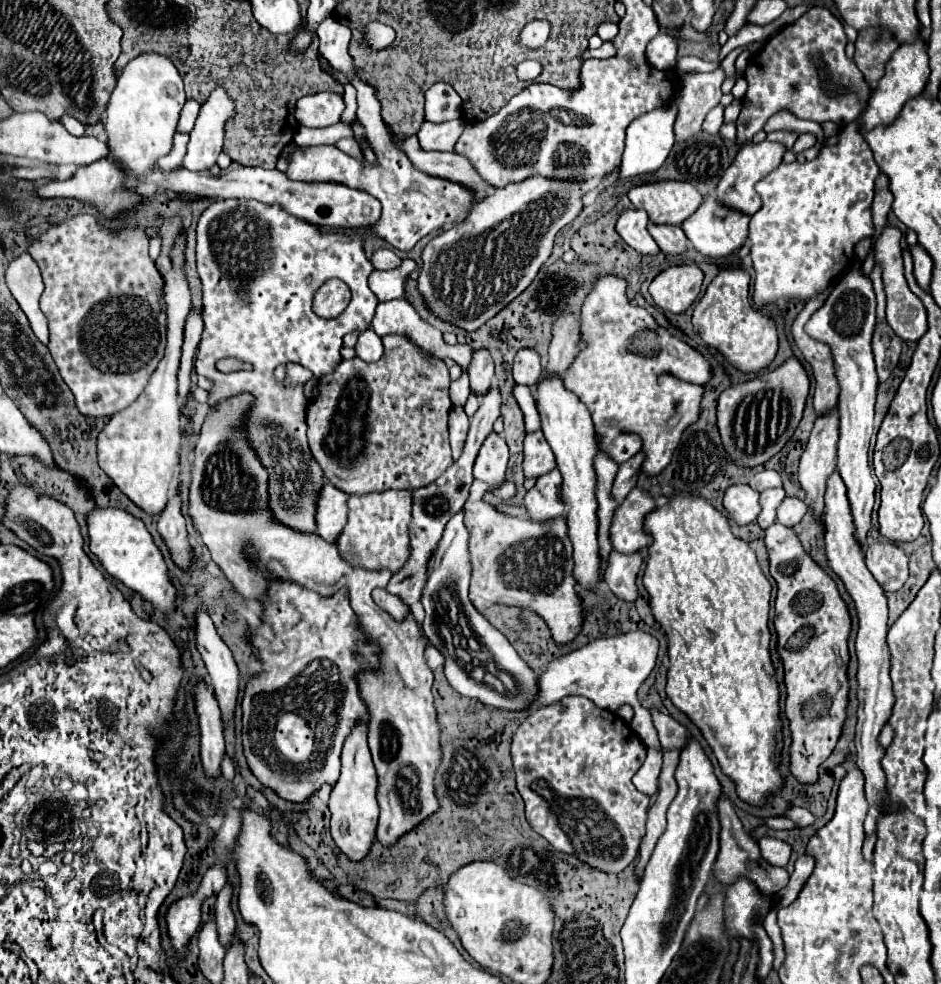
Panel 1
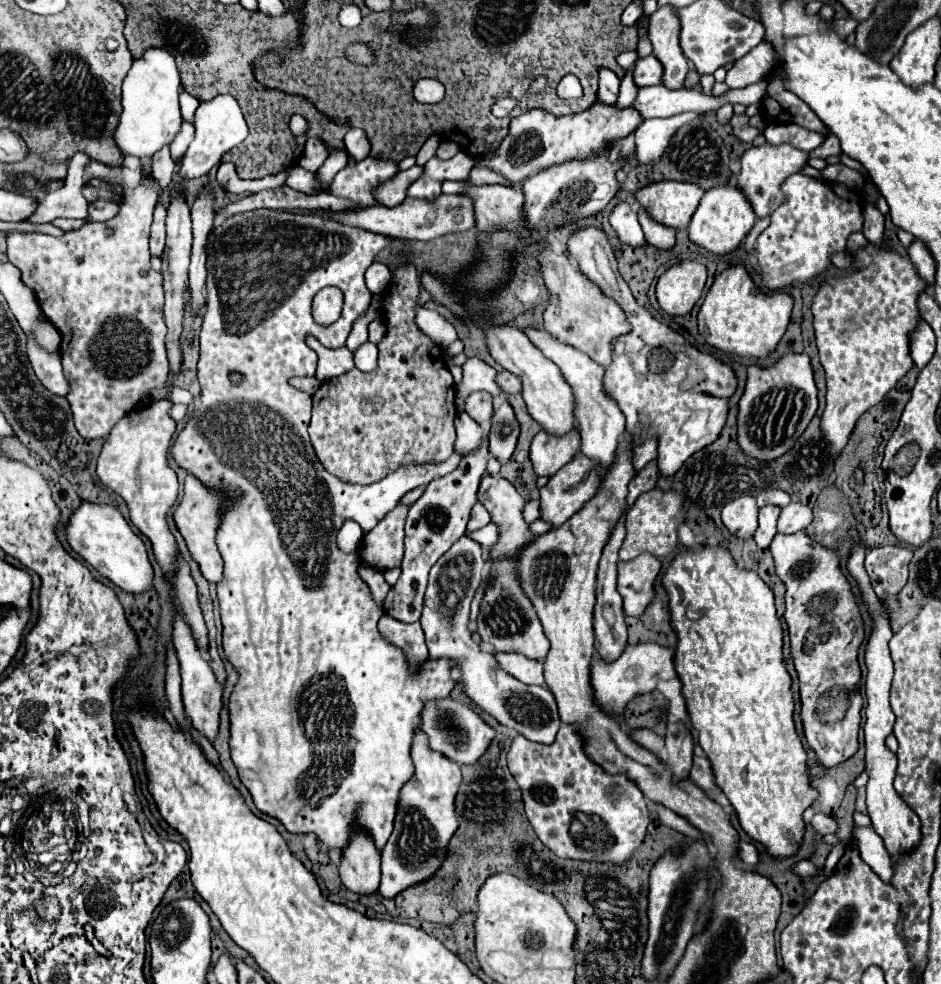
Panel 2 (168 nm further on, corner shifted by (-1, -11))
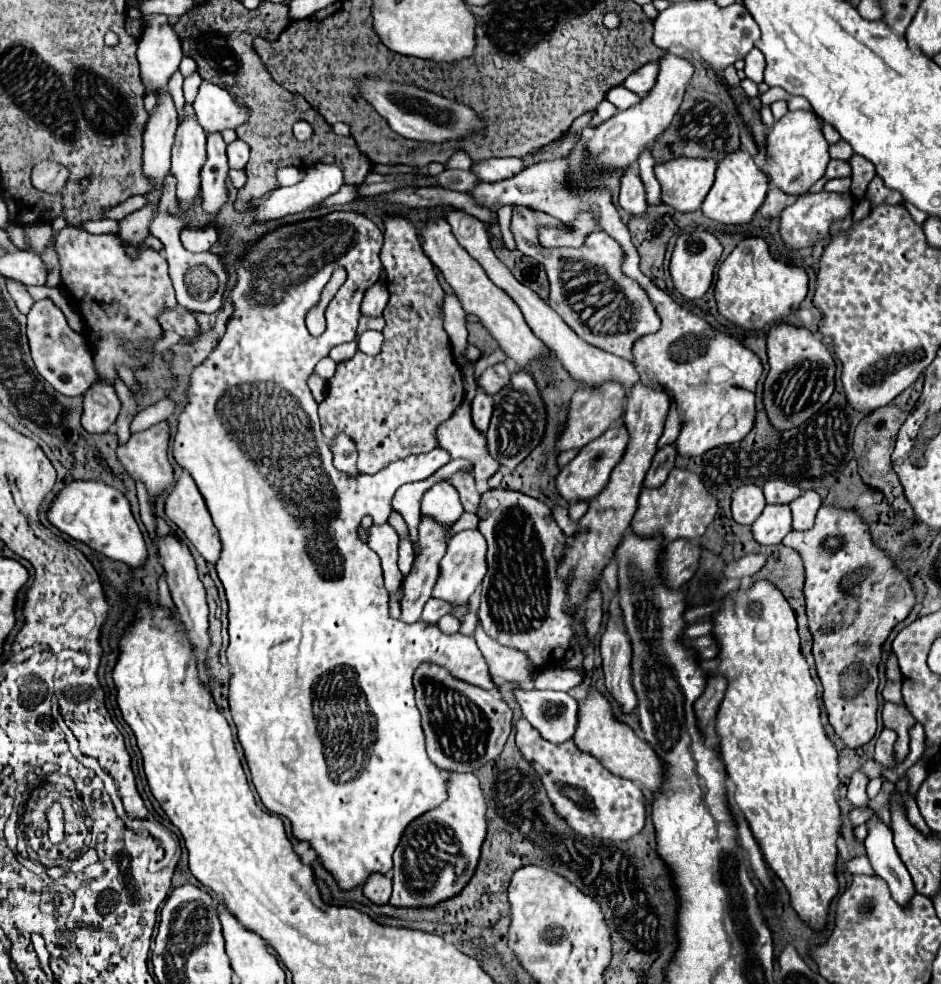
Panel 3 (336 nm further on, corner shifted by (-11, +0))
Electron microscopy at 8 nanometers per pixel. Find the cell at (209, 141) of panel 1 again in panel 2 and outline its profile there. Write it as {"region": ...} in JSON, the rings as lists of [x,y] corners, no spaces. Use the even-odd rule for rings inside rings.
{"region":[[[223,94],[223,96],[215,96],[213,100],[201,102],[199,108],[195,110],[195,138],[189,144],[189,150],[183,158],[181,170],[179,174],[185,180],[193,180],[193,178],[201,178],[205,174],[209,174],[209,170],[221,162],[221,156],[231,150],[233,146],[237,146],[245,136],[247,136],[247,122],[243,118],[243,112],[239,108],[239,104],[235,102],[233,96]]]}

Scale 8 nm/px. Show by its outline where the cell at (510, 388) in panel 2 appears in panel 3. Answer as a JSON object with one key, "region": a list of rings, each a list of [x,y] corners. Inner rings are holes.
{"region":[[[497,363],[485,369],[485,373],[479,377],[479,387],[487,393],[499,393],[507,383],[511,381],[511,371],[505,367],[505,363]]]}

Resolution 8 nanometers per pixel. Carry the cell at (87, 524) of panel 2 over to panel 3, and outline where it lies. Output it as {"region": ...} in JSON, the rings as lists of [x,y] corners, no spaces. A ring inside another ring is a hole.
{"region":[[[73,481],[55,499],[47,513],[49,521],[69,537],[83,541],[97,553],[127,563],[129,567],[143,567],[147,563],[147,545],[143,533],[131,513],[127,497],[99,481]]]}

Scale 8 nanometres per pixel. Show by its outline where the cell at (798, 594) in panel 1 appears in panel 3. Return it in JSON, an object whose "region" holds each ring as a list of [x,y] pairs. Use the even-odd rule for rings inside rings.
{"region":[[[821,507],[815,517],[813,529],[789,531],[783,539],[783,545],[795,549],[805,565],[803,593],[807,603],[807,621],[813,635],[813,657],[817,665],[817,675],[823,685],[823,707],[827,711],[829,723],[847,747],[863,747],[873,739],[877,731],[877,665],[881,661],[881,645],[891,629],[909,615],[915,603],[915,595],[909,587],[907,577],[899,573],[893,561],[873,545],[867,525],[859,519],[855,511]]]}

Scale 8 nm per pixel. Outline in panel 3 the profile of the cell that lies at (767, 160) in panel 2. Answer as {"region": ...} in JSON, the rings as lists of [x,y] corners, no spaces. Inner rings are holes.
{"region":[[[787,111],[765,137],[763,163],[761,169],[769,177],[769,187],[777,187],[787,195],[803,195],[815,185],[823,175],[829,163],[827,141],[821,133],[821,121],[815,113],[809,111]]]}

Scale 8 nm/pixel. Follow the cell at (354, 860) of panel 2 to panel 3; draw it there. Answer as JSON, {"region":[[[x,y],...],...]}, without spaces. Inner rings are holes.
{"region":[[[371,873],[369,881],[363,883],[363,893],[373,903],[387,903],[391,897],[391,877],[383,873]]]}

